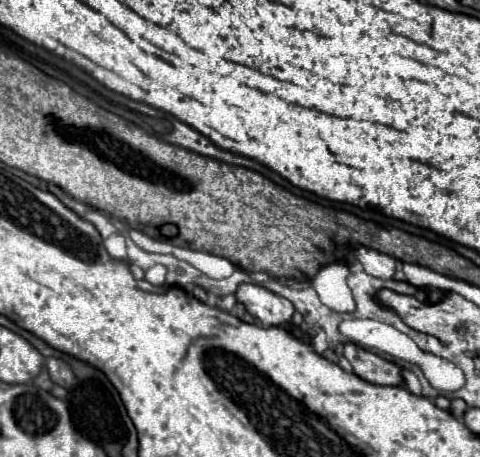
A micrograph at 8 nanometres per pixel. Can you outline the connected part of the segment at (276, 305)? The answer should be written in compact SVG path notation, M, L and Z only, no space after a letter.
M242 283L236 291L236 299L264 325L286 325L294 315L294 305L288 299L256 283Z

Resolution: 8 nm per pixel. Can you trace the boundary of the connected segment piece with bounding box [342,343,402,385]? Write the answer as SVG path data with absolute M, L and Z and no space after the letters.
M344 343L342 345L342 355L352 363L354 373L362 377L364 381L376 383L376 385L400 385L400 367L378 357L376 353L362 349L358 345Z

